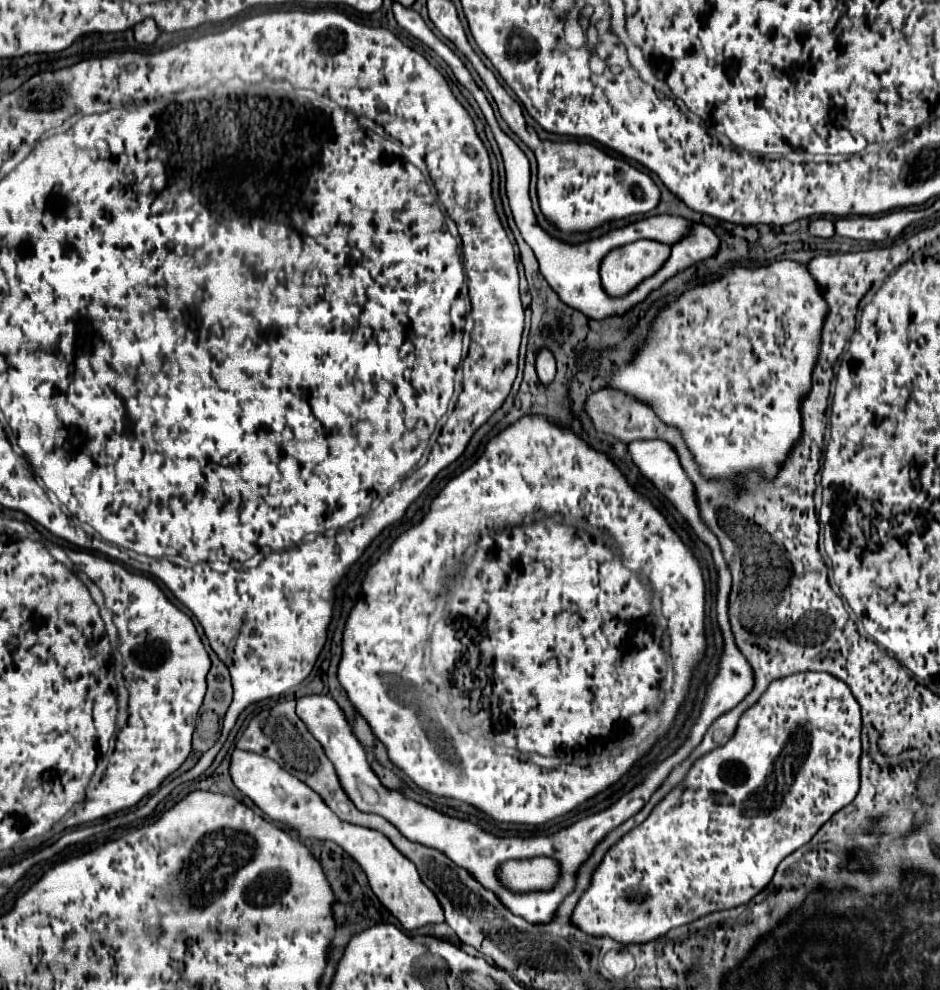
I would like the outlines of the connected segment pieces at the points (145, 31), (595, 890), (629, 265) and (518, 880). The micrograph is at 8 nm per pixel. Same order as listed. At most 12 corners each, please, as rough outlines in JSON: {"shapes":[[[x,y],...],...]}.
{"shapes":[[[152,18],[134,26],[140,44],[152,44],[160,28]],[[770,682],[594,868],[644,944],[750,902],[850,804],[860,706]],[[636,240],[610,250],[600,266],[610,296],[652,276],[670,246]],[[552,858],[508,860],[498,874],[512,890],[548,890]]]}

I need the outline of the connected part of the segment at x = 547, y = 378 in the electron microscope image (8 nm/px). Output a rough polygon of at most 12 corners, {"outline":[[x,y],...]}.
{"outline":[[538,350],[536,372],[544,384],[556,374],[550,350]]}

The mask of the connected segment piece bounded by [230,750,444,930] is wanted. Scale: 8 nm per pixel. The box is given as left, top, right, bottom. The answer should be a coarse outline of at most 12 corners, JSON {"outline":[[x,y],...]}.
{"outline":[[234,750],[236,788],[298,838],[332,840],[406,930],[444,922],[384,834],[342,822],[266,756]]}

